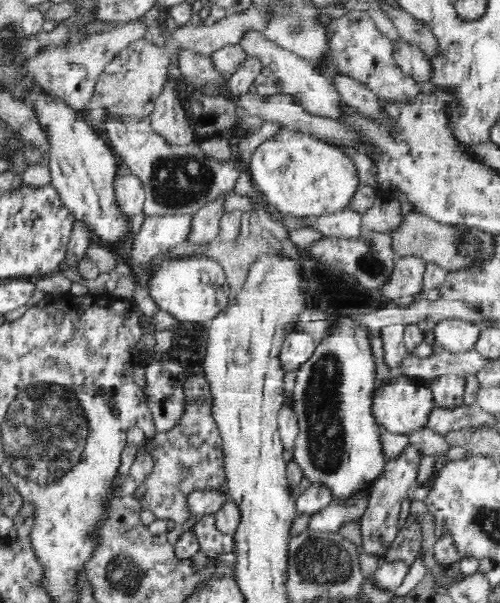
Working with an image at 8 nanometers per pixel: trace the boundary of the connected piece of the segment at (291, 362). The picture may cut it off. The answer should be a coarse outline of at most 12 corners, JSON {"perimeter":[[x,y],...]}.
{"perimeter":[[295,330],[285,337],[280,360],[285,372],[311,358],[315,342]]}

